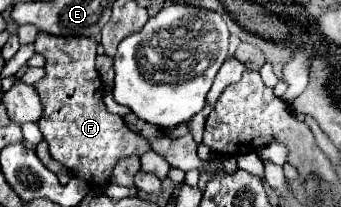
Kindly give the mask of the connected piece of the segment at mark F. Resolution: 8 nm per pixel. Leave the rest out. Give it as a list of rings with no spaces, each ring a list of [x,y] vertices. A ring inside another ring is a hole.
[[[38,33],[34,47],[36,53],[46,57],[46,77],[34,87],[38,87],[44,105],[38,127],[52,147],[52,157],[68,167],[74,177],[84,179],[90,187],[108,185],[118,159],[124,159],[126,155],[142,157],[150,149],[150,143],[128,129],[120,115],[112,115],[106,109],[102,101],[102,79],[94,67],[96,41],[90,37],[54,37]]]

